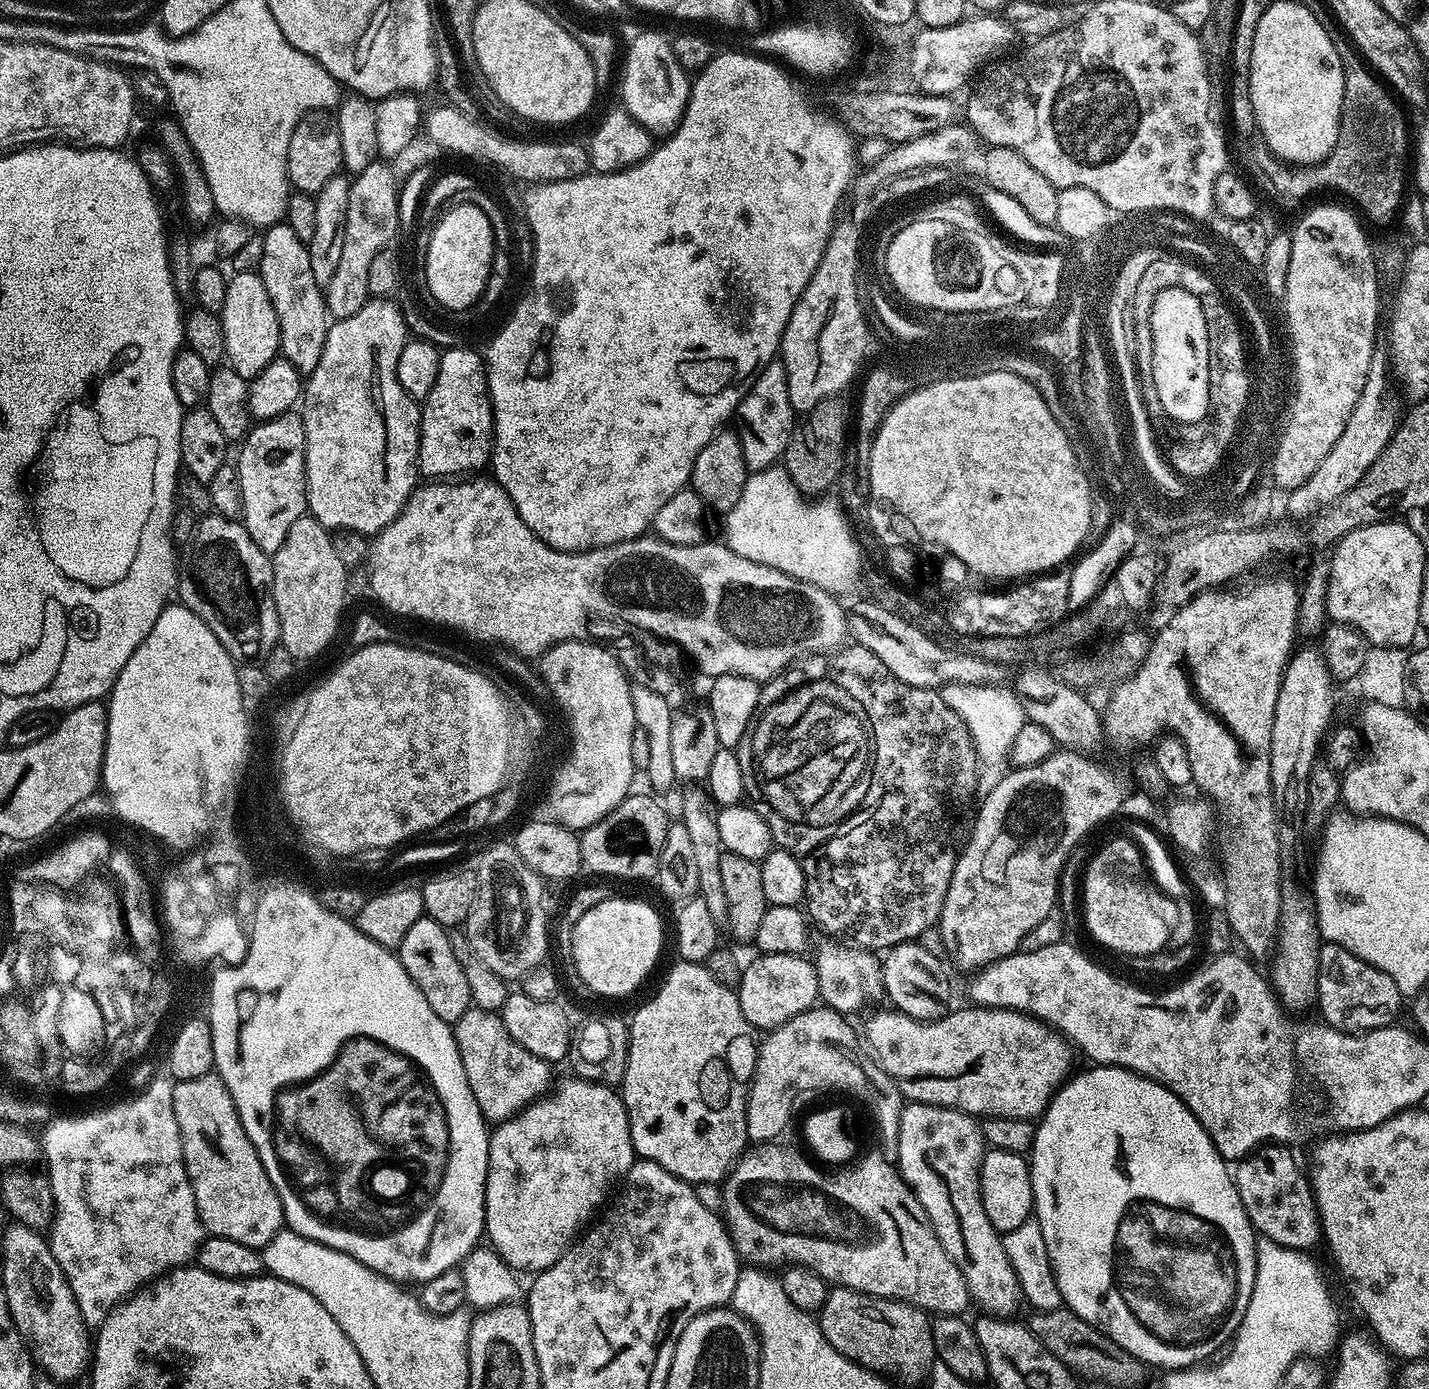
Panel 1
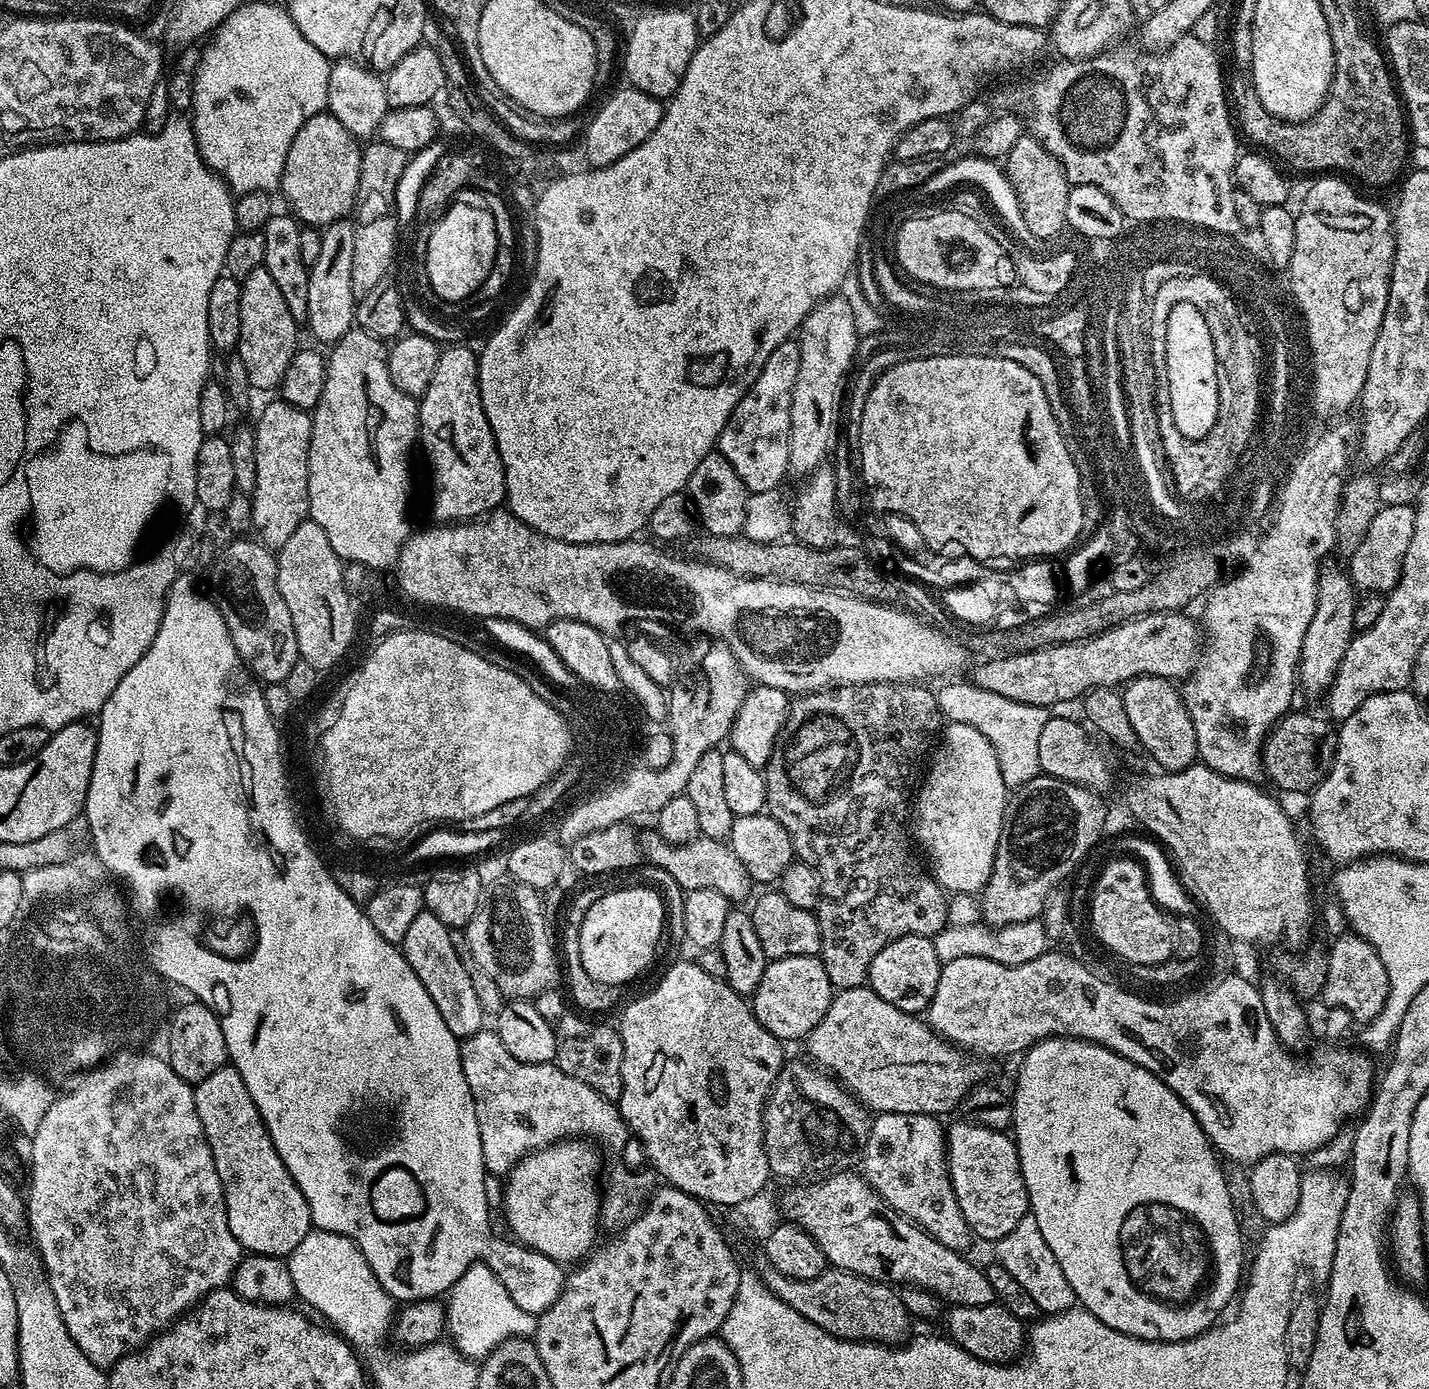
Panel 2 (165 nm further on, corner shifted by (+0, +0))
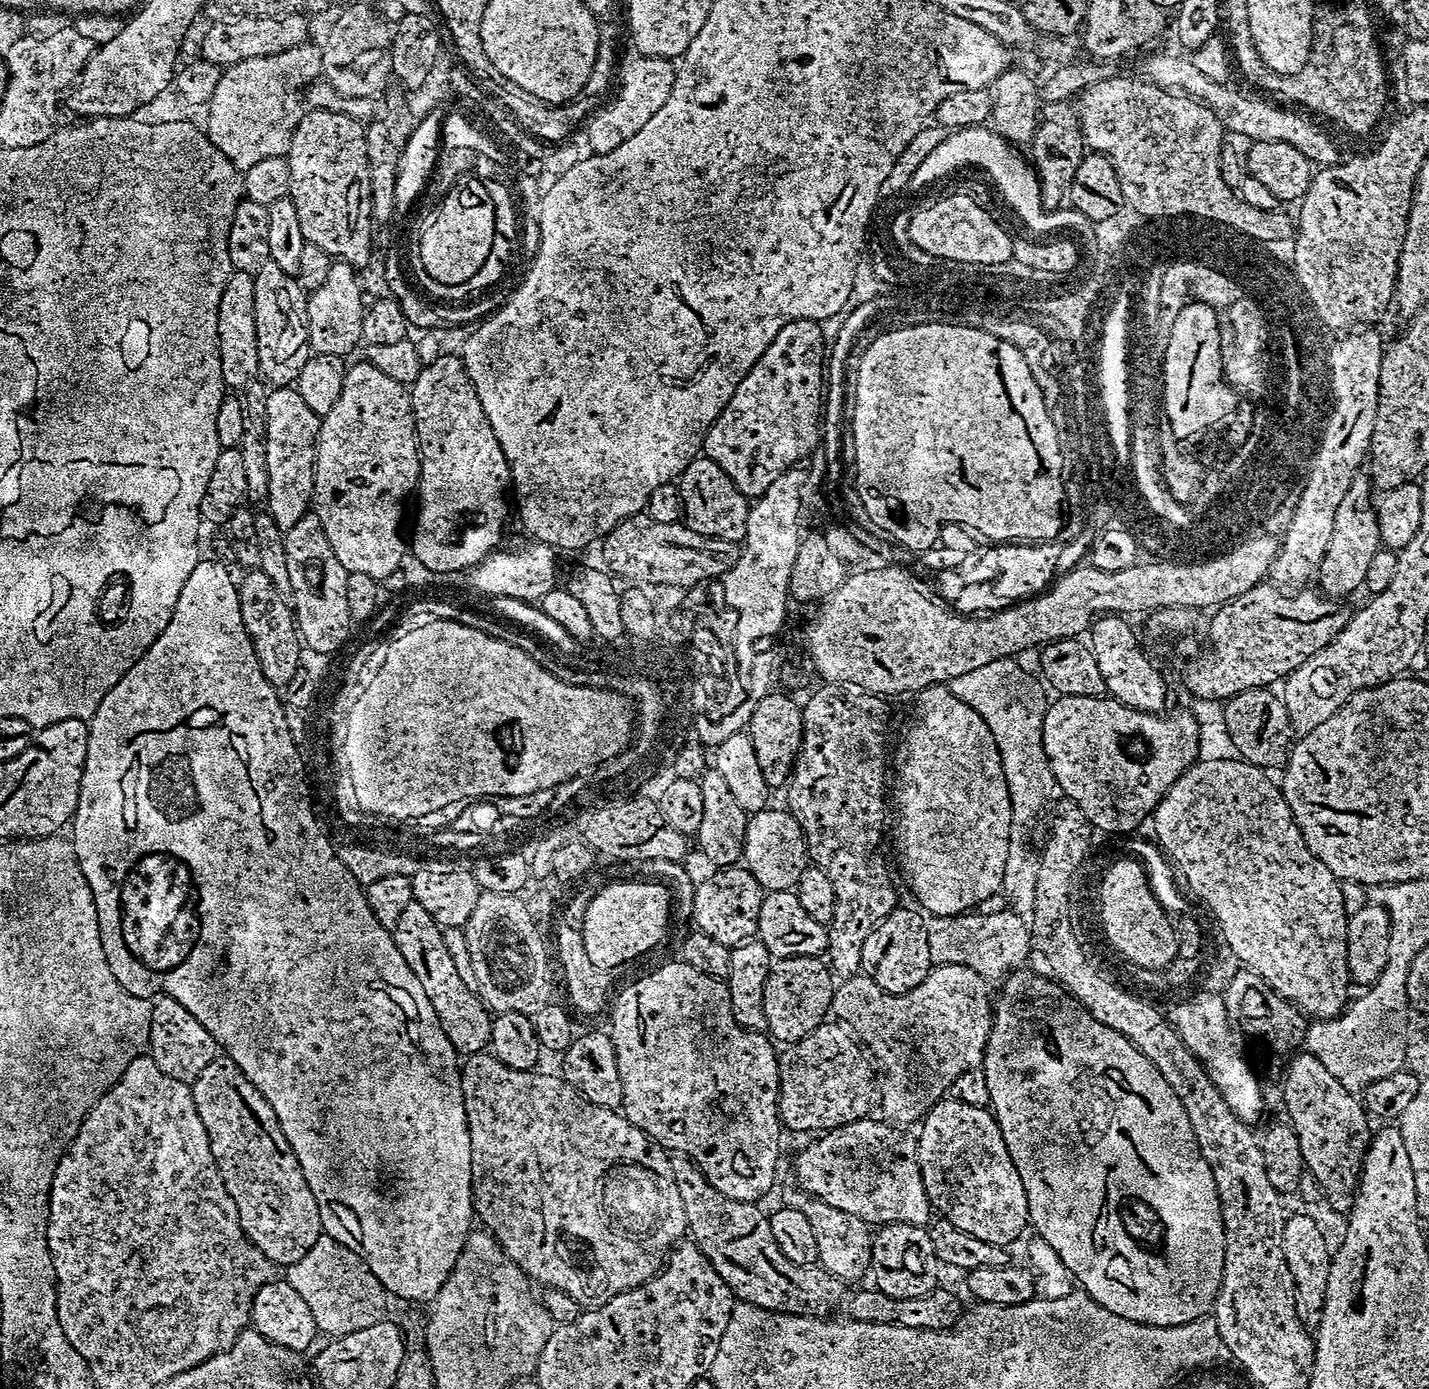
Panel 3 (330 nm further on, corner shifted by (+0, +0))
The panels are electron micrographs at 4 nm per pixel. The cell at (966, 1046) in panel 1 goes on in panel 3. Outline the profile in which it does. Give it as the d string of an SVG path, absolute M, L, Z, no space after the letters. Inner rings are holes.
M825 1022L798 1042L787 1045L780 1057L780 1123L792 1132L823 1134L830 1128L840 1128L855 1120L865 1119L874 1108L874 1080L868 1077L867 1059L860 1060L862 1048L853 1033L843 1023Z

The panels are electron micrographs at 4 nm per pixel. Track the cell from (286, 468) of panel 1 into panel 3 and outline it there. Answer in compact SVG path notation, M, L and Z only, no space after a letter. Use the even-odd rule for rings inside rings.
M289 386L286 388L272 388L269 391L269 396L263 397L263 404L266 408L266 424L265 424L265 446L266 446L266 471L269 475L269 494L266 501L266 512L272 516L274 522L283 533L290 530L290 526L294 526L294 522L298 522L298 518L309 515L310 505L313 503L312 487L314 486L314 478L316 477L316 439L320 433L321 417L314 414L314 410L310 410L310 406L306 406L306 402L302 402L302 398L296 393L295 387Z

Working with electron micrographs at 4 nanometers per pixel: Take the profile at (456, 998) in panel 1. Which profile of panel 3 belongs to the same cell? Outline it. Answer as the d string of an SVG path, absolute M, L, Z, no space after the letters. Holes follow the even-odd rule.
M413 902L406 906L406 911L398 918L398 926L391 929L392 941L398 946L398 954L406 958L406 966L414 970L414 978L422 985L426 998L430 998L430 1006L434 1006L434 1014L446 1034L450 1038L450 1046L458 1054L475 1054L485 1051L490 1045L492 1016L483 1000L458 974L454 961L446 950L444 929L430 913Z

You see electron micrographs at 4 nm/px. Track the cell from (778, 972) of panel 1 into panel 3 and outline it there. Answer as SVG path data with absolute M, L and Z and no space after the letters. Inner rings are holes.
M821 957L776 960L772 965L772 973L766 978L764 995L766 1022L771 1039L787 1046L806 1038L806 1034L825 1023L832 1006L833 991L833 973Z

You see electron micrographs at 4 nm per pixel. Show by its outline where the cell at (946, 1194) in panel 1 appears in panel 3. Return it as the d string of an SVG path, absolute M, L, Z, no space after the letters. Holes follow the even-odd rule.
M865 1118L844 1124L840 1128L830 1128L817 1135L813 1144L808 1144L796 1156L796 1180L800 1191L816 1196L838 1210L846 1210L862 1218L869 1226L881 1224L927 1225L933 1219L934 1209L922 1182L922 1170L918 1166L916 1136L911 1131L883 1119Z

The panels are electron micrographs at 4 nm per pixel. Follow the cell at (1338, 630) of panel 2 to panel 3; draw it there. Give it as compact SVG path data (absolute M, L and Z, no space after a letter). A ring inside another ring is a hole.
M1357 474L1350 482L1350 490L1346 490L1338 506L1334 517L1334 534L1330 534L1330 546L1326 546L1326 554L1322 558L1318 573L1319 591L1329 598L1344 598L1340 596L1348 596L1358 590L1360 592L1365 587L1364 579L1370 568L1370 562L1373 561L1376 552L1382 548L1376 517L1377 505L1374 503L1374 496L1372 500L1372 492L1374 493L1374 485L1371 479L1367 475Z

